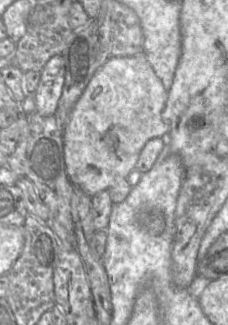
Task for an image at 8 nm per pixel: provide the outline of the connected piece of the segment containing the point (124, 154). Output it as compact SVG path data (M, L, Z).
M144 53L131 57L110 57L89 81L63 131L66 172L72 184L93 197L126 179L136 168L145 144L152 138L167 137L170 127L162 118L167 98L162 81Z

